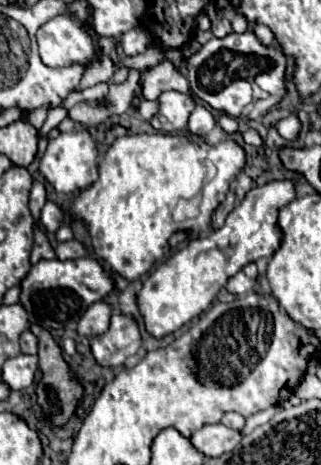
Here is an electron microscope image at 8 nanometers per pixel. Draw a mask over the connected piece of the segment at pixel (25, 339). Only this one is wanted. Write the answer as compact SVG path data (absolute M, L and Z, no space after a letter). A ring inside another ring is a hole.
M26 330L20 336L20 350L22 350L22 354L36 354L38 352L38 340L30 330Z

